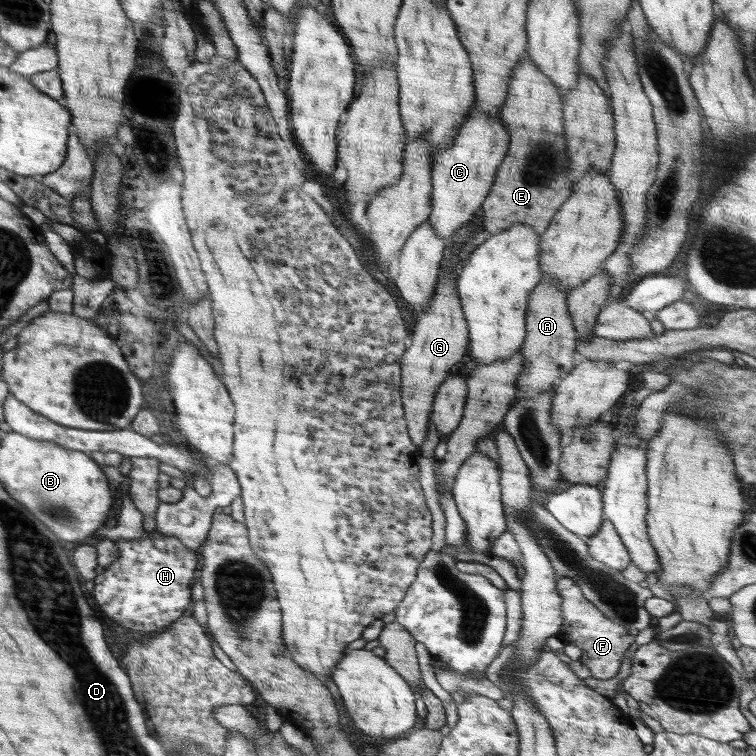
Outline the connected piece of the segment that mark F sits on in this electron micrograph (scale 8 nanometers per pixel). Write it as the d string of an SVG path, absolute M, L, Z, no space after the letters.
M570 578L557 580L557 592L562 598L561 611L563 624L556 634L564 644L573 644L582 650L579 661L588 667L592 677L600 680L610 680L618 674L624 653L635 642L635 637L628 633L626 628L609 620L600 609L591 604L582 593L582 590Z

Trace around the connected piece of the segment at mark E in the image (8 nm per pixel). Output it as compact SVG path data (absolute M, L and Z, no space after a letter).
M527 52L516 64L499 115L510 133L510 145L507 156L496 170L493 186L482 203L483 226L485 231L493 235L504 232L510 226L525 224L541 235L572 194L575 182L566 154L563 97Z

